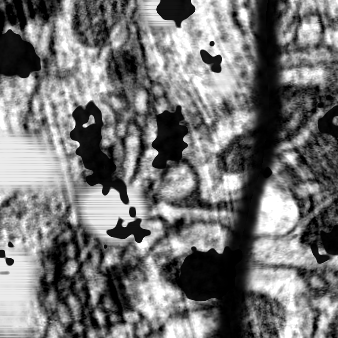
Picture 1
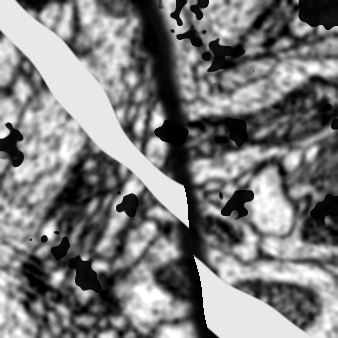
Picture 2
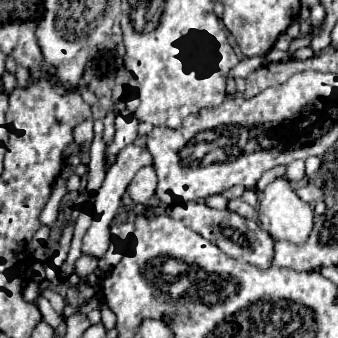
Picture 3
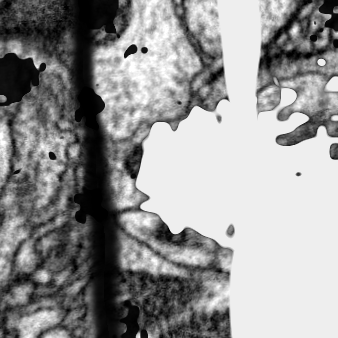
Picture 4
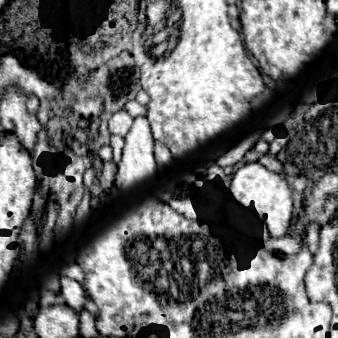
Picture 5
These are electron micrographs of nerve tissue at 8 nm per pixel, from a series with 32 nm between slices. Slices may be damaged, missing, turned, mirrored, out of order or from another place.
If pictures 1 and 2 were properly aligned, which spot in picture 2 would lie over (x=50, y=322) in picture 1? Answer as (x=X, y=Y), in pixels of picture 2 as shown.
(x=41, y=331)

